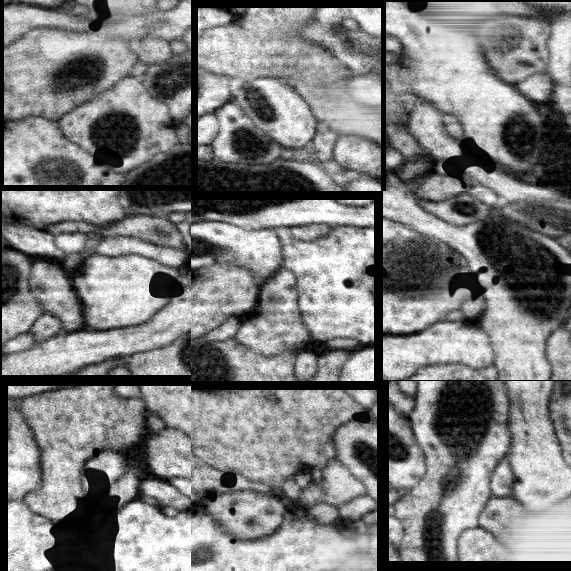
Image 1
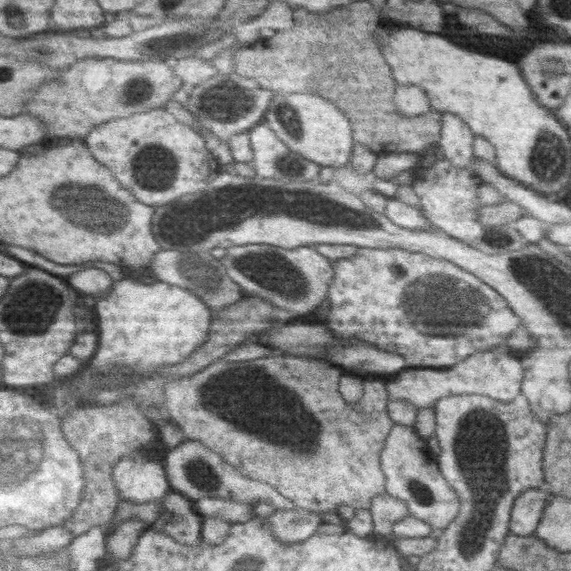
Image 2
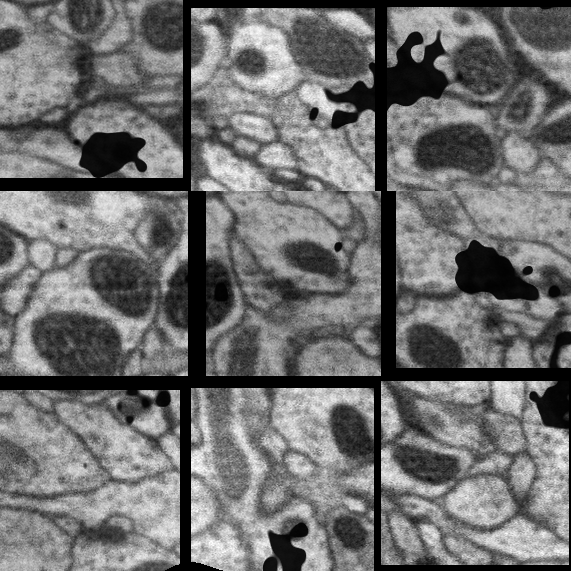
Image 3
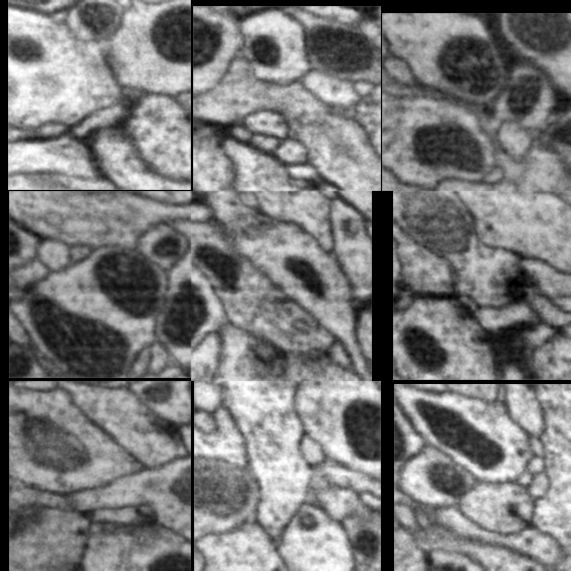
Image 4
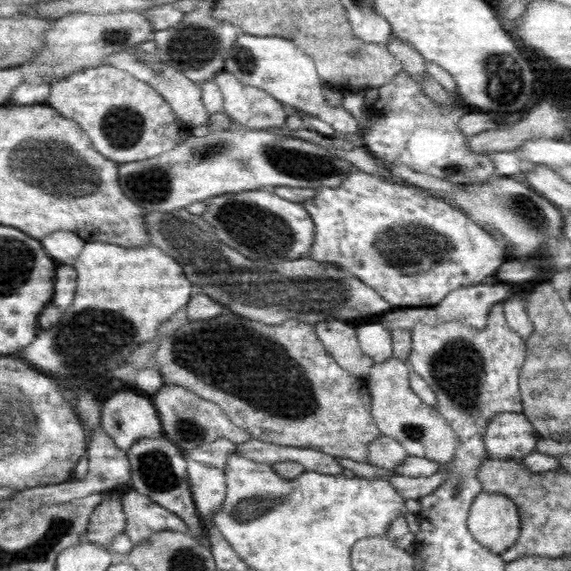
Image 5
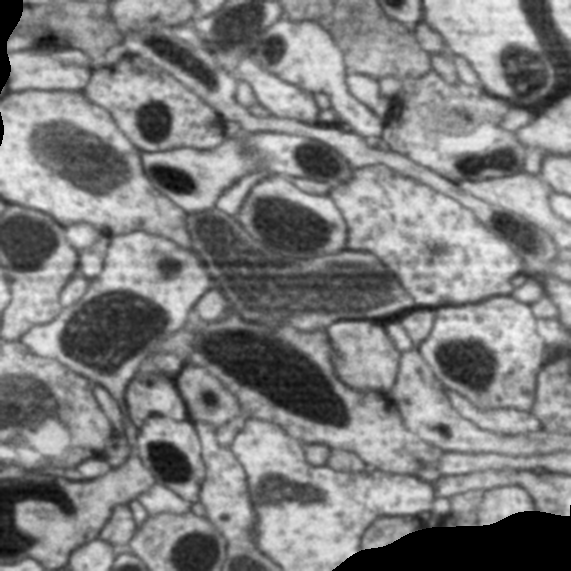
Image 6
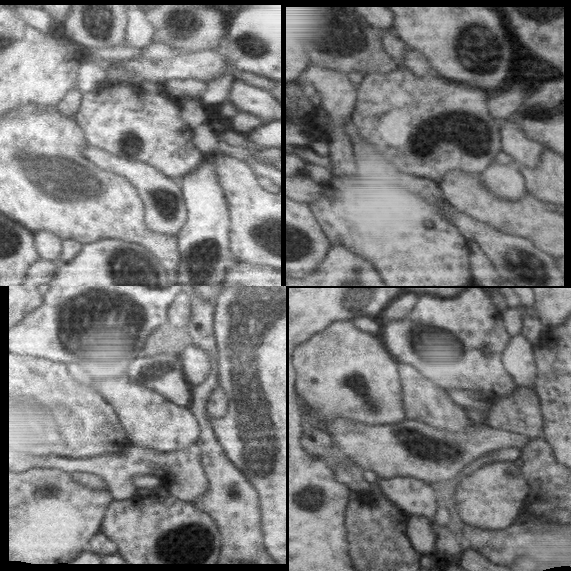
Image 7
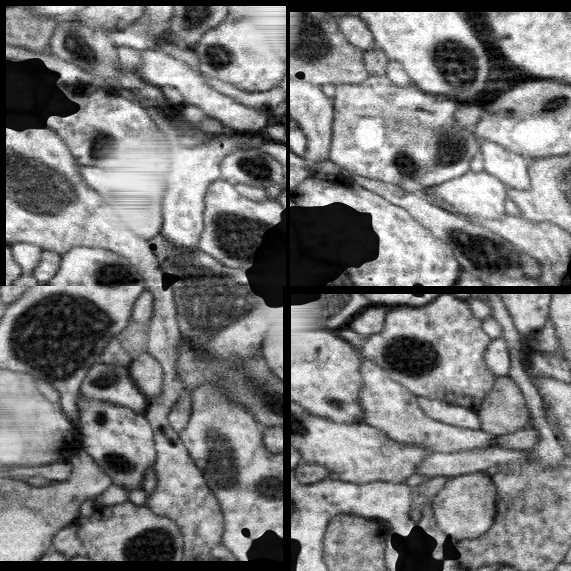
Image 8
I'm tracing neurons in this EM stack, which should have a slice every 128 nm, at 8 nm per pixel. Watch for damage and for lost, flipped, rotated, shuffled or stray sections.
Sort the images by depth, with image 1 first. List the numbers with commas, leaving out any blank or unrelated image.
1, 2, 5, 6, 8, 7, 3, 4

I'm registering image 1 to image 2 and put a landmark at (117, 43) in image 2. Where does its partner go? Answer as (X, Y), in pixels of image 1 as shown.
(80, 11)

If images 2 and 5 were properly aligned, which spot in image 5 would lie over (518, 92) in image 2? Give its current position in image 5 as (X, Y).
(479, 28)

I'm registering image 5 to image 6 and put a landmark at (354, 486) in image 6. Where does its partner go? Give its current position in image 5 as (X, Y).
(339, 489)

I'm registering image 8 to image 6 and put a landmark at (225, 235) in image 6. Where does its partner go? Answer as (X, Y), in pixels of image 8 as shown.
(174, 249)

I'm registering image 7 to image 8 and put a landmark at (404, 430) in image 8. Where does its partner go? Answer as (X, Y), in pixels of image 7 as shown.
(429, 426)

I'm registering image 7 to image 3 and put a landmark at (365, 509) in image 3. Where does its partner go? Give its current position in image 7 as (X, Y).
(386, 480)

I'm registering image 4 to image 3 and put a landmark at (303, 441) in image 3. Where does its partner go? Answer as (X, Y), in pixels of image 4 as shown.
(315, 433)

